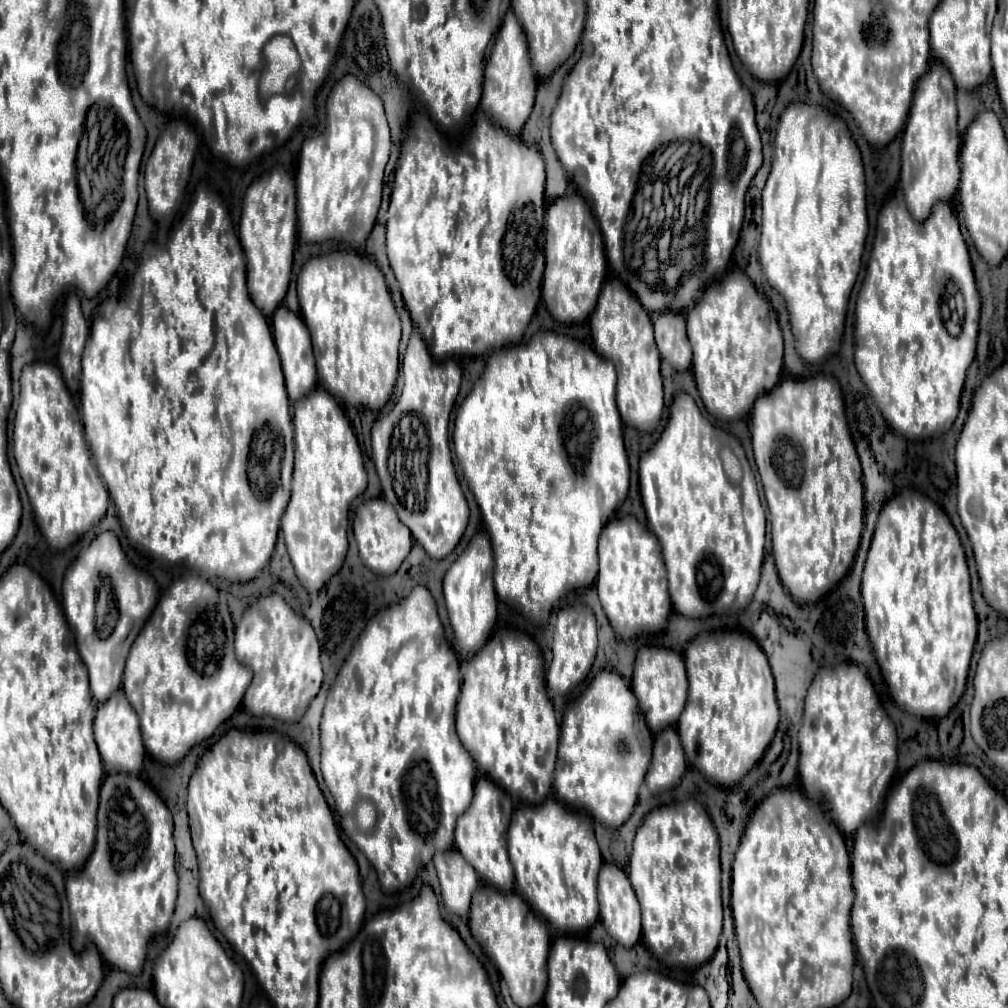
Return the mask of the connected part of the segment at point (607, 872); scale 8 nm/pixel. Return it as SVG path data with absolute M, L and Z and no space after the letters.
M605 862L599 872L599 884L597 884L597 894L599 894L599 904L601 904L601 922L607 928L607 932L623 946L633 946L639 936L641 936L641 908L637 902L637 896L631 888L631 882L623 868L617 864Z

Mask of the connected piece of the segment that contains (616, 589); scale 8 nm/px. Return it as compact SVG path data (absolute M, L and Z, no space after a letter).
M635 516L611 518L599 536L597 592L601 606L619 638L635 638L645 632L659 632L667 624L671 600L665 580L661 544Z

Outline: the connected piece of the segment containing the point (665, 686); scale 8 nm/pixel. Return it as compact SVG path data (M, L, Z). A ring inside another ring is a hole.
M643 646L635 658L631 688L633 694L637 696L639 708L651 732L659 732L661 728L675 724L677 716L681 714L681 708L685 706L685 692L687 692L687 676L685 676L685 664L681 654L669 648Z

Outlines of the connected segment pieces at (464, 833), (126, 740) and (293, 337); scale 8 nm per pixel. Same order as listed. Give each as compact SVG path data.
M483 776L475 784L475 796L473 804L469 806L469 812L459 816L455 828L455 848L465 856L465 860L469 860L469 864L473 864L483 882L495 886L501 892L511 892L515 888L513 866L509 862L505 844L511 812L513 812L511 796L503 788L499 788L493 780Z
M115 692L109 700L99 704L97 718L95 718L95 742L101 752L103 764L107 772L133 772L141 774L143 770L143 744L141 744L141 730L139 730L139 716L131 708L127 696L123 692Z
M281 304L277 308L277 312L273 312L271 328L273 328L275 346L277 346L279 356L281 356L281 366L283 366L287 394L289 394L289 400L293 404L301 396L307 396L315 388L315 384L317 384L317 370L315 370L315 356L313 356L311 336L309 336L309 330L307 330L303 318L297 312L289 310L285 304Z

